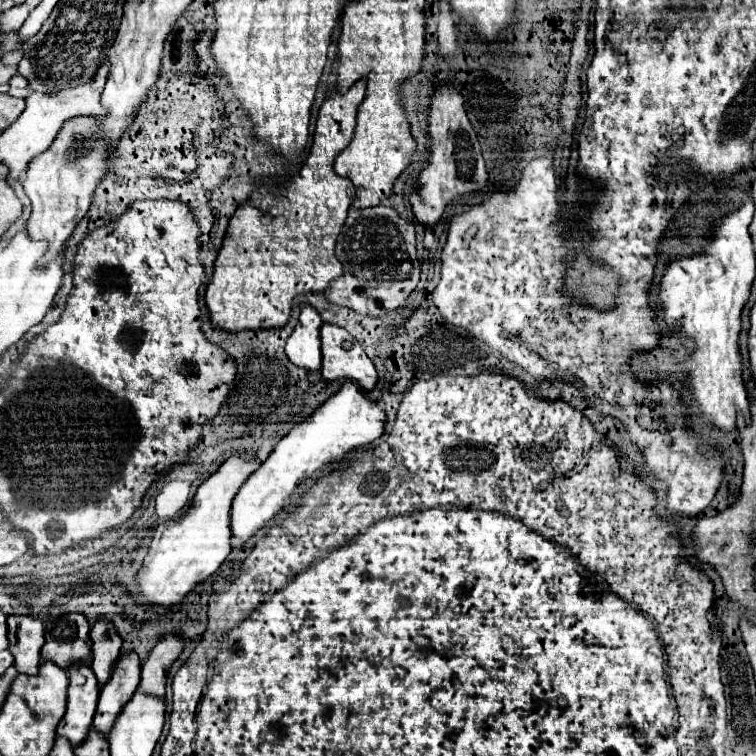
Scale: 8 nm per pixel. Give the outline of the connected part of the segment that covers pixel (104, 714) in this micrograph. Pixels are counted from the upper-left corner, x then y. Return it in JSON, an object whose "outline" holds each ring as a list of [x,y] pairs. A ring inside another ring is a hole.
{"outline":[[[122,653],[116,661],[112,677],[100,691],[98,711],[94,715],[94,729],[108,735],[122,707],[134,695],[140,683],[140,659],[136,653]]]}

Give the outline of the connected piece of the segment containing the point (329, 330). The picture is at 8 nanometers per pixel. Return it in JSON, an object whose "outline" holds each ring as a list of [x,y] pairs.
{"outline":[[[324,323],[320,329],[322,341],[322,377],[326,381],[352,379],[364,391],[372,391],[378,379],[376,367],[364,353],[362,345],[342,327]]]}

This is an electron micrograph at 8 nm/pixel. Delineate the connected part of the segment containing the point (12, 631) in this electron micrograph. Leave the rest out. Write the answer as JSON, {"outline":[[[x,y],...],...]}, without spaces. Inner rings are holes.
{"outline":[[[10,615],[8,617],[8,639],[10,639],[10,653],[14,655],[14,667],[18,673],[36,675],[40,667],[40,649],[44,645],[44,625],[40,619],[24,617],[24,615]]]}

